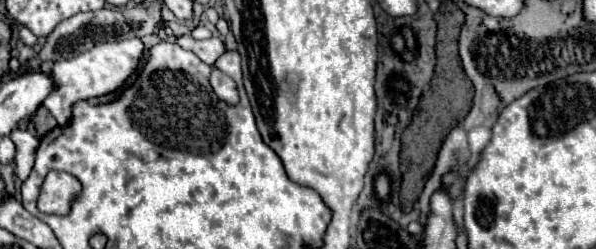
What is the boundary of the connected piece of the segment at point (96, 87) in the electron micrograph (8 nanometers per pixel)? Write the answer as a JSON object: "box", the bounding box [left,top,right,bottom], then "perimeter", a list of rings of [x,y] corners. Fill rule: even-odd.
{"box":[43,39,145,127],"perimeter":[[[127,39],[117,43],[99,43],[91,51],[85,51],[73,59],[57,61],[51,69],[57,89],[43,101],[43,105],[53,113],[57,123],[65,127],[65,123],[69,123],[69,119],[73,117],[73,103],[115,93],[137,71],[143,51],[145,47],[139,39]]]}

